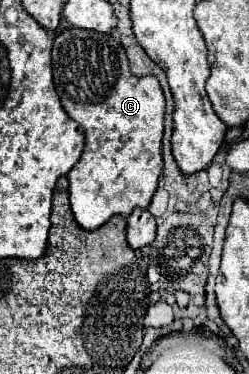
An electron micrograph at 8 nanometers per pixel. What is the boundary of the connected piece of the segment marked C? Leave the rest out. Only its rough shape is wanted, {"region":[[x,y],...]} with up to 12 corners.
{"region":[[67,28],[53,82],[85,130],[77,224],[147,208],[165,96],[111,34]]}

